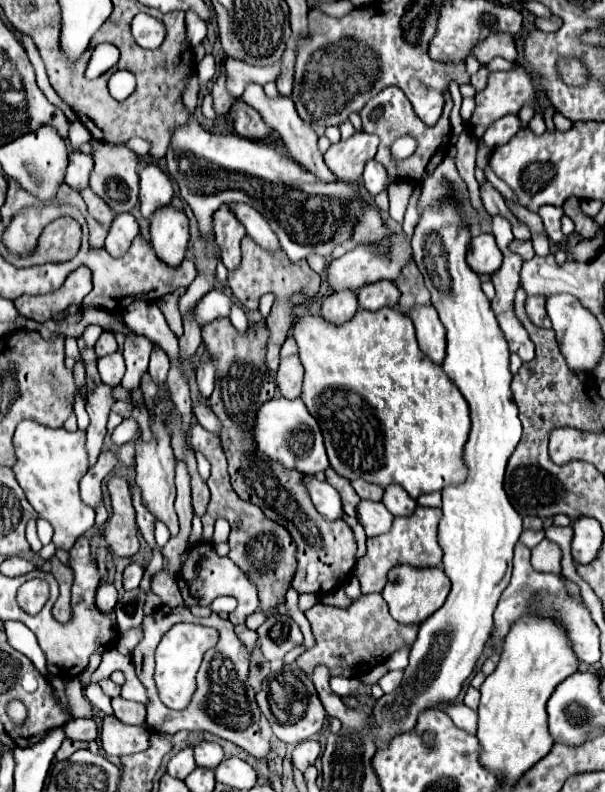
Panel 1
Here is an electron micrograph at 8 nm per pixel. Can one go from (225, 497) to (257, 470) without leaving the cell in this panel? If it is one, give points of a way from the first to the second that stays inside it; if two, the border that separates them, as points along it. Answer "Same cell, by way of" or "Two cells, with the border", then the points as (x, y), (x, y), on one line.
Two cells, with the border (219, 436), (227, 459), (227, 470), (234, 491), (244, 501), (249, 501), (262, 509), (268, 519), (287, 529), (287, 532), (296, 542)

